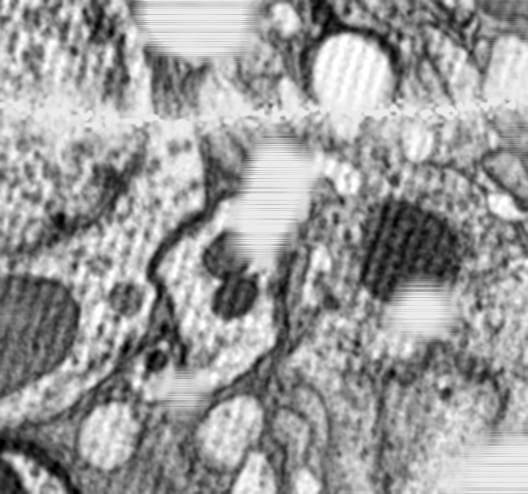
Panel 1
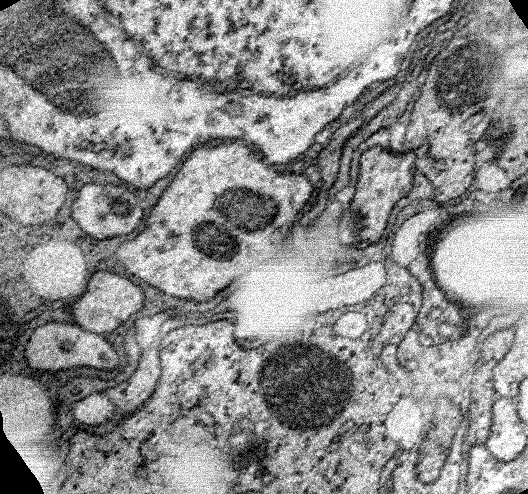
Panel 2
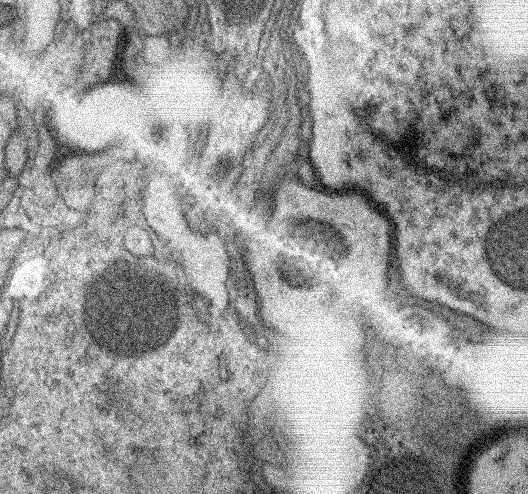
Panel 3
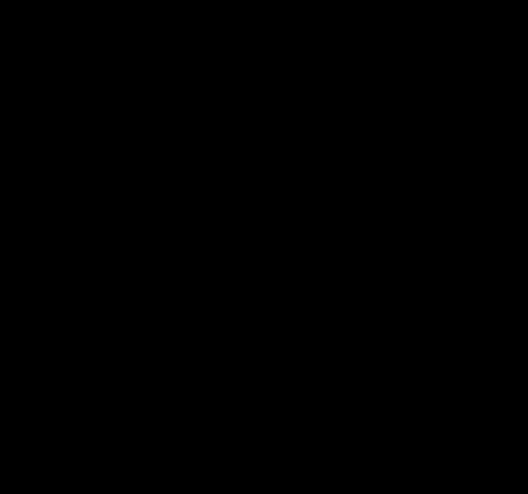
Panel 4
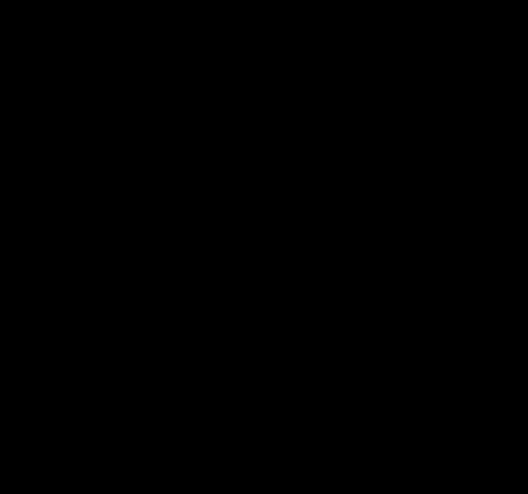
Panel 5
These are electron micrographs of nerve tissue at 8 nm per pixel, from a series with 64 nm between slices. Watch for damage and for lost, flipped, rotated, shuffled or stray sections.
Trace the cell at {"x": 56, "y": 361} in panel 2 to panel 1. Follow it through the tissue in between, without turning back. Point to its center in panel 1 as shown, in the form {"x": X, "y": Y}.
{"x": 255, "y": 492}

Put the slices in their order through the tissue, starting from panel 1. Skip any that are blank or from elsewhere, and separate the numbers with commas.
1, 3, 2

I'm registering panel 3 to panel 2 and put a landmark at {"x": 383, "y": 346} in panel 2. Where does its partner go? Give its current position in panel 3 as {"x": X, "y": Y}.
{"x": 97, "y": 234}

